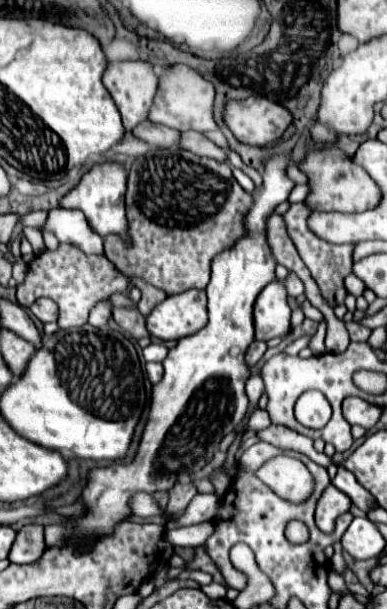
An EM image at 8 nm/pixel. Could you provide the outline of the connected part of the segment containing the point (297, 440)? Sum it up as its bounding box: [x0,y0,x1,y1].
[258,426,330,468]

